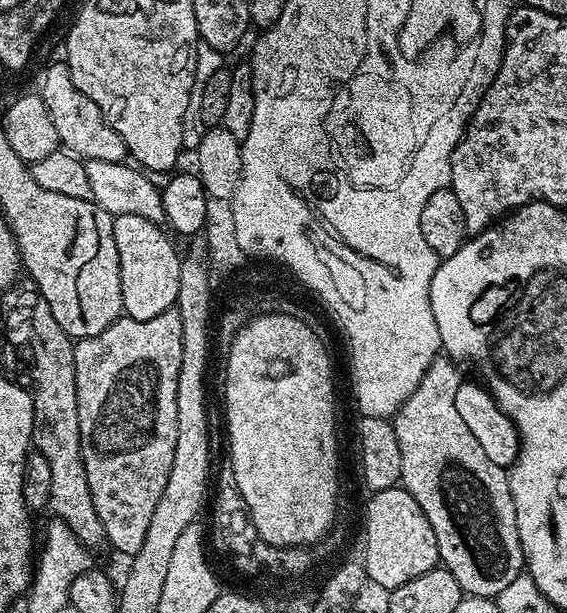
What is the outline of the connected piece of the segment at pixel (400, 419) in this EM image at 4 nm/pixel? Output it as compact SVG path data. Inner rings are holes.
M437 358L418 382L418 390L406 398L392 420L394 434L398 434L398 450L402 453L400 484L422 506L422 514L430 518L434 538L438 538L440 564L458 578L461 593L470 596L500 595L525 567L522 542L518 538L518 522L514 514L514 498L510 494L508 472L494 465L480 448L473 435L464 428L456 408L452 408L452 392L456 392L456 367L451 359Z

